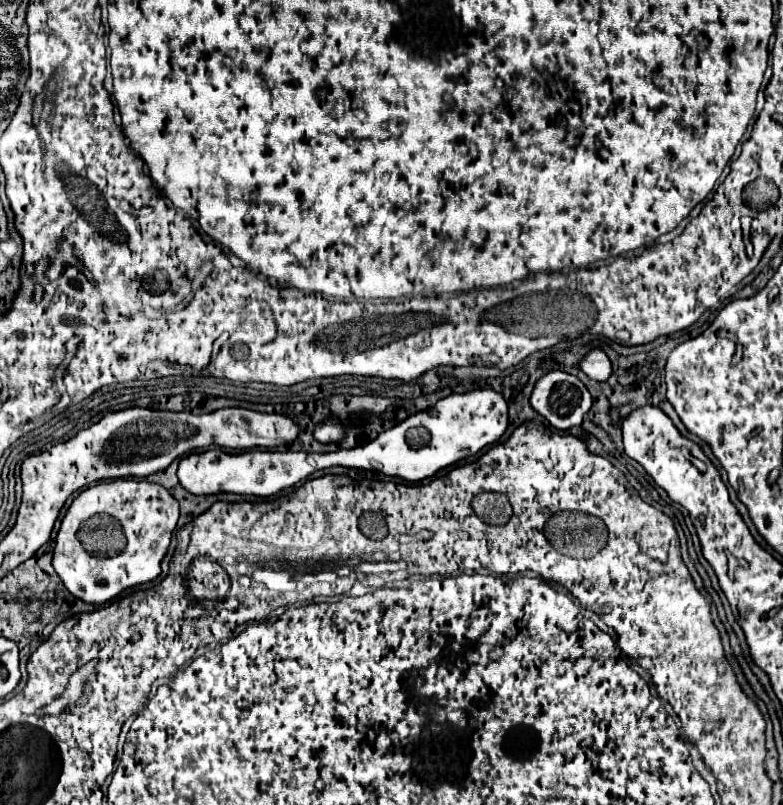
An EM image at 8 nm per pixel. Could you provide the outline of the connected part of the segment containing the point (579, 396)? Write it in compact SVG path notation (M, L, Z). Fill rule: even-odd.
M551 370L543 378L539 378L533 388L533 394L531 394L533 410L539 412L543 418L547 418L551 422L551 426L555 426L557 430L569 430L573 426L581 426L591 404L593 404L593 398L589 394L587 386L577 376L561 372L561 370Z

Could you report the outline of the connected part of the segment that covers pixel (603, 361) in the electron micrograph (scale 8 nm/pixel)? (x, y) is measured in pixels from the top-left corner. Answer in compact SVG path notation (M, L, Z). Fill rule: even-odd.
M591 350L591 352L587 354L587 358L579 364L579 368L581 368L589 378L593 378L593 380L597 380L597 382L603 382L603 380L607 380L607 378L611 376L611 362L609 362L607 354L601 352L601 350Z

